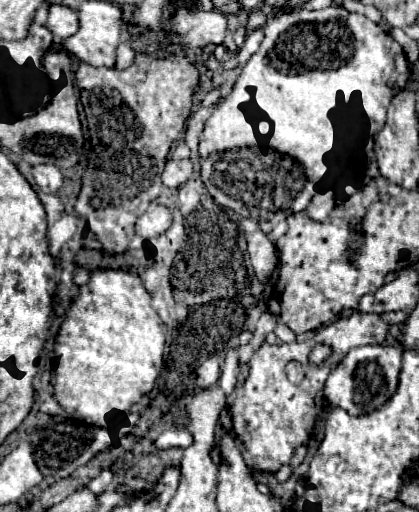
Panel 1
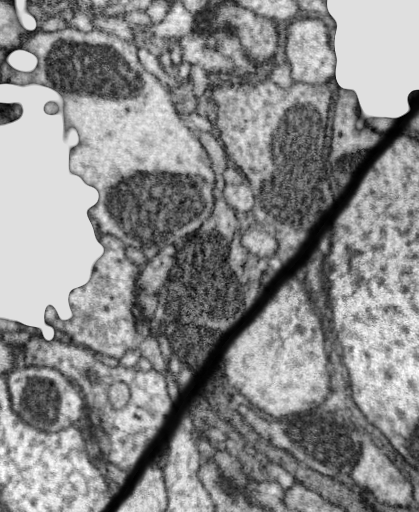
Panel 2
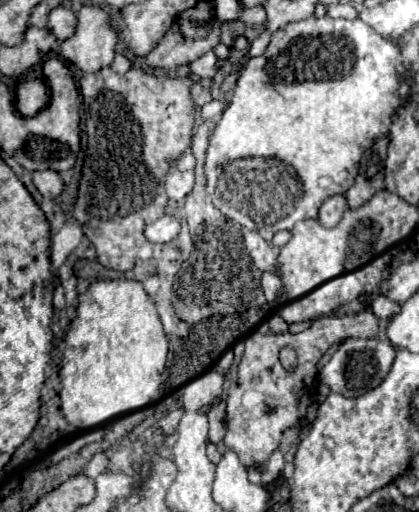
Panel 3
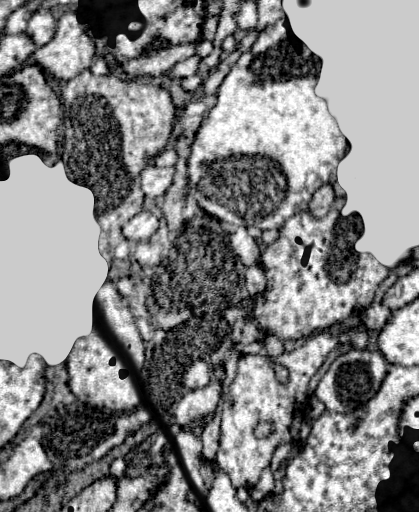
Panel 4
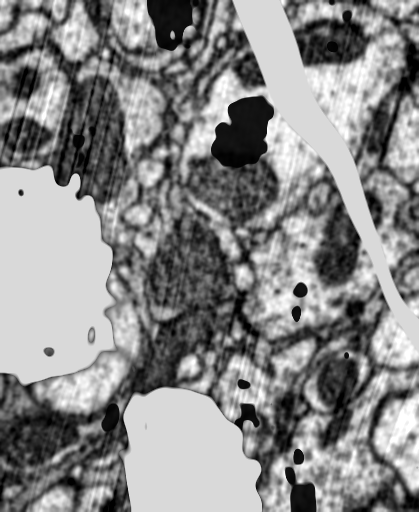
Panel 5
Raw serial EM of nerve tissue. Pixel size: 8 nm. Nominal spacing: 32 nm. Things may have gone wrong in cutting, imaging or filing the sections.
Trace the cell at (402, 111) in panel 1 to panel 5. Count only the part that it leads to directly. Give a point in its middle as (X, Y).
(406, 153)

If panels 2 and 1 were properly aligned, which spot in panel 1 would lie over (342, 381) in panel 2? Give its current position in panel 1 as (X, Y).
(40, 386)

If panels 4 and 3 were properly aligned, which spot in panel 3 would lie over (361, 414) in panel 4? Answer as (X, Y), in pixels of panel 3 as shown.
(366, 397)

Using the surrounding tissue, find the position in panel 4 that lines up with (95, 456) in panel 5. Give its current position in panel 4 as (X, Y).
(135, 449)

